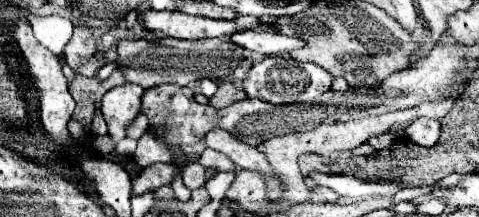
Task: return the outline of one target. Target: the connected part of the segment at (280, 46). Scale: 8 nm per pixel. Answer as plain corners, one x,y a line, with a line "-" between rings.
242,30
242,32
234,32
232,36
226,36
226,38
232,40
236,46
256,52
260,56
276,56
276,54
302,46
300,40
282,36
274,30

